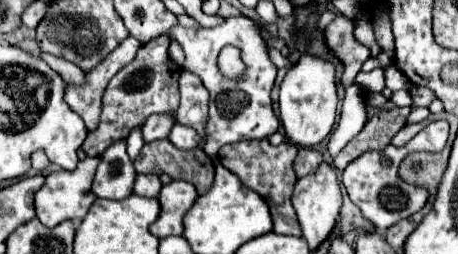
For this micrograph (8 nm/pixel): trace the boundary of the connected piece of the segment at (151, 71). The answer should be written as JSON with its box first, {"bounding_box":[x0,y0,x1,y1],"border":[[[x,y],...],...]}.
{"bounding_box":[83,39,181,157],"border":[[[151,39],[139,47],[135,59],[121,67],[115,77],[109,81],[103,95],[103,113],[95,131],[87,133],[83,149],[89,157],[99,157],[109,145],[129,137],[129,133],[143,125],[149,115],[169,113],[175,115],[179,107],[179,89],[177,81],[181,67],[169,59],[169,39]]]}

